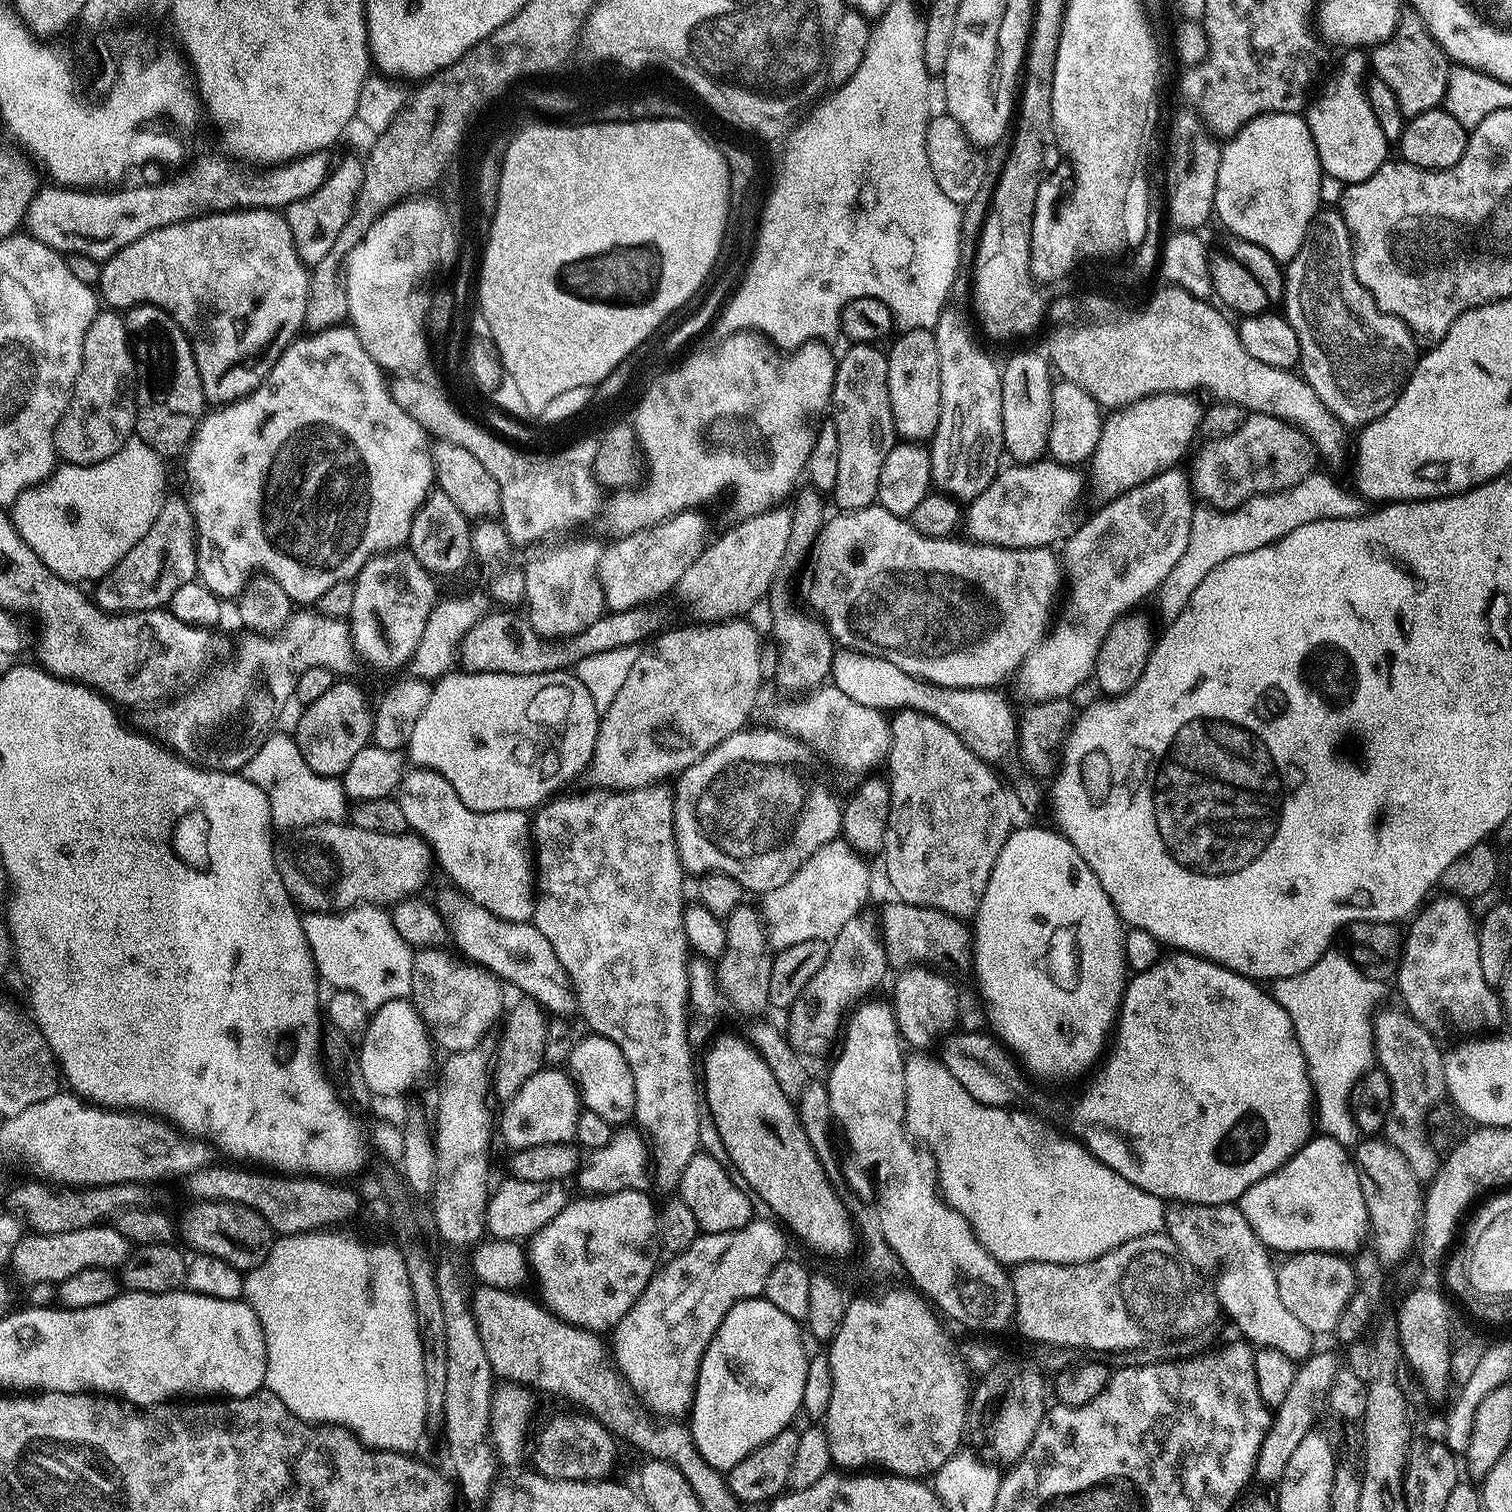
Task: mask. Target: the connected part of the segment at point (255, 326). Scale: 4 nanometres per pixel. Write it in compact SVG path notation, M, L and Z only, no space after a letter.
M249 208L201 214L181 224L162 226L138 238L138 242L130 242L130 246L103 261L98 292L112 310L153 304L170 314L192 344L205 401L223 406L252 395L264 376L270 374L274 362L301 335L309 275L294 250L287 219L270 208Z

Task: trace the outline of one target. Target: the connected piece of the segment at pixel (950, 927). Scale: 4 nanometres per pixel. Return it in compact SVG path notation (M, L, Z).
M895 903L881 910L880 928L878 924L878 936L893 969L901 970L925 962L944 970L969 967L972 961L972 933L965 921L942 910L920 908L917 904Z

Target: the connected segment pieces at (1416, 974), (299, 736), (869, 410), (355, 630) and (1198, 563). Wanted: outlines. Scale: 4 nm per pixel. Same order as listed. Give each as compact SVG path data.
M1440 894L1437 900L1429 899L1426 907L1415 913L1408 932L1406 928L1404 950L1398 961L1394 983L1400 987L1400 996L1405 1004L1403 1007L1408 1015L1433 1034L1484 1034L1489 1030L1499 1029L1496 1027L1505 1023L1501 993L1488 984L1486 978L1482 978L1482 962L1478 962L1478 928L1474 920L1472 924L1472 912L1467 906L1469 905L1457 896Z
M344 678L301 712L304 713L296 724L294 739L298 750L302 750L302 758L306 758L306 766L323 776L343 777L350 762L373 739L374 712L371 707L368 709L363 692Z
M875 343L852 344L836 362L830 420L838 434L838 474L830 496L836 499L840 512L857 512L877 503L882 462L886 462L886 454L898 443L890 410L888 358L876 347Z
M393 550L382 552L365 562L362 570L354 577L354 606L346 617L352 633L352 650L372 668L400 668L409 663L416 655L416 647L420 645L422 634L426 630L428 615L432 613L432 605L437 603L436 584L432 573L414 558L411 551Z
M1313 470L1309 476L1302 478L1302 482L1286 490L1255 496L1237 508L1215 510L1207 506L1197 507L1192 514L1186 550L1182 550L1182 558L1178 558L1174 570L1166 574L1158 589L1161 618L1164 622L1176 620L1178 614L1182 614L1182 610L1188 604L1190 594L1198 590L1199 584L1210 574L1210 570L1214 570L1214 566L1238 554L1250 554L1250 550L1258 550L1262 546L1278 542L1286 538L1290 530L1306 526L1306 522L1318 522L1330 518L1351 520L1361 515L1366 508L1365 501L1355 491L1352 492L1346 492L1336 485L1326 473Z

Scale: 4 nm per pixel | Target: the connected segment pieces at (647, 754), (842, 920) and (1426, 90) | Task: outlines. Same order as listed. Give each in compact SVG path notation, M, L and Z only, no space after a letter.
M733 618L692 626L696 628L672 628L669 632L661 631L640 648L630 674L626 674L626 682L622 682L622 690L618 690L614 702L601 715L592 762L586 769L593 789L632 792L635 788L659 785L667 776L679 776L749 723L762 684L759 670L762 640L746 621Z
M842 838L831 840L826 846L822 846L811 856L809 860L803 861L793 871L792 877L788 882L779 882L775 885L776 888L772 888L764 896L764 901L758 904L758 911L762 917L764 923L764 935L767 937L769 949L779 950L786 946L794 946L798 942L810 942L811 940L827 940L831 941L838 934L838 930L842 930L842 926L846 926L846 922L850 922L850 918L860 916L862 910L860 907L868 900L868 868L864 865L865 860L859 853L853 851L851 847Z
M1415 10L1401 11L1400 21L1396 23L1394 34L1371 49L1371 71L1390 90L1394 90L1394 98L1398 98L1398 106L1405 118L1422 114L1431 108L1441 107L1444 103L1450 61L1448 55L1440 48L1440 44L1424 25L1424 19Z

